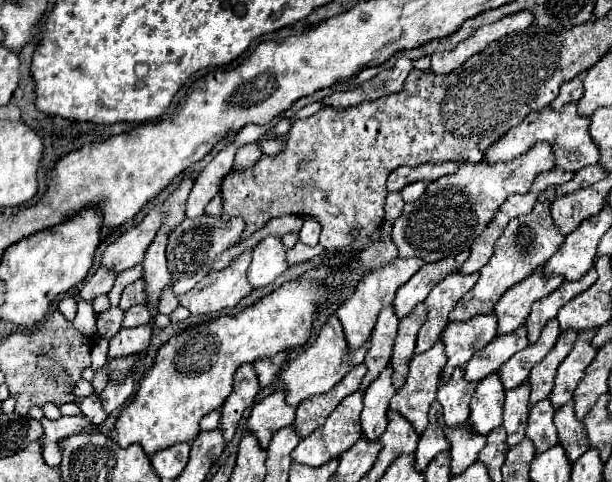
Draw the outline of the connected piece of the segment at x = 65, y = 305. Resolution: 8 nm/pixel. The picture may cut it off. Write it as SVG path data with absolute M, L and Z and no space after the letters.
M67 294L67 296L59 302L59 310L61 310L61 314L63 314L65 318L73 320L73 318L75 318L75 312L77 312L77 298L75 298L75 294Z

